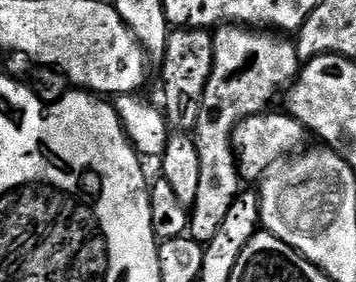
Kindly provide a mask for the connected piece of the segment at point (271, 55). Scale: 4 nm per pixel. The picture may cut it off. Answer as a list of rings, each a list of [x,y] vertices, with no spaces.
[[[222,25],[212,32],[212,36],[215,49],[213,68],[211,77],[207,81],[207,89],[203,89],[203,101],[199,105],[199,121],[195,121],[191,132],[195,149],[199,149],[199,190],[195,197],[195,205],[189,212],[187,234],[202,245],[209,243],[211,237],[219,233],[219,225],[223,225],[227,209],[231,209],[235,197],[243,190],[243,180],[237,172],[237,162],[233,152],[235,125],[247,117],[270,110],[272,103],[269,102],[277,94],[280,96],[292,84],[303,66],[303,60],[297,56],[296,42],[281,33],[273,34],[265,29],[254,29],[244,25]]]

